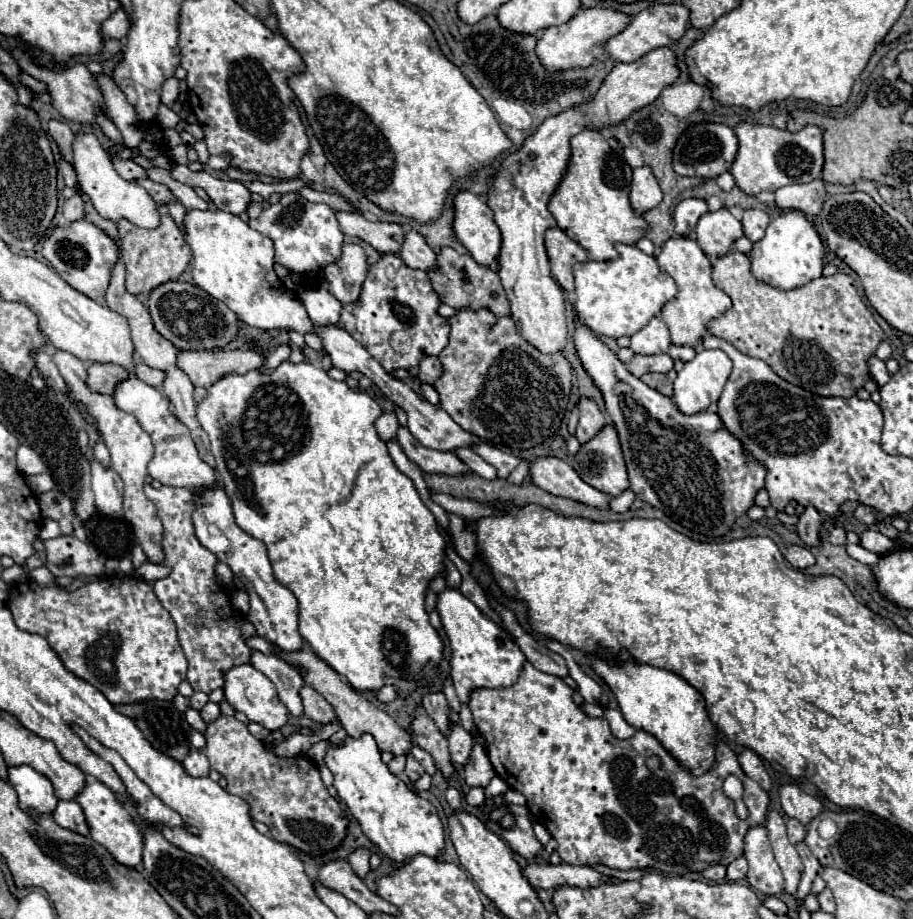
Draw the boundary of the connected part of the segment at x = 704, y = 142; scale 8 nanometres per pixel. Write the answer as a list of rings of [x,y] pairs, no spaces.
[[[714,122],[688,124],[688,128],[680,134],[680,138],[674,146],[672,166],[674,166],[674,172],[680,176],[716,178],[718,174],[730,170],[736,150],[738,150],[738,140],[736,140],[736,134],[732,132],[732,128],[728,128],[724,124],[714,124]]]

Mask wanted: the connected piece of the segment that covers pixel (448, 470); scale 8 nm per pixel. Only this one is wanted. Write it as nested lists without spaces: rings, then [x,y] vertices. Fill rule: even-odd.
[[[400,428],[396,440],[406,456],[428,474],[472,474],[472,470],[454,452],[436,452],[422,446],[408,428]]]

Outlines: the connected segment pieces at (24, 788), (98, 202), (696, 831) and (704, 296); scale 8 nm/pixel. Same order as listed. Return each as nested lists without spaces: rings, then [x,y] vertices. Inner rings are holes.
[[[30,766],[8,768],[8,782],[18,794],[20,808],[32,818],[38,818],[38,814],[52,814],[54,806],[60,802],[60,798],[54,794],[52,782]]]
[[[82,132],[74,136],[72,154],[74,154],[74,170],[78,176],[80,190],[90,198],[92,206],[98,210],[98,214],[102,214],[102,218],[110,222],[118,222],[120,218],[126,218],[140,228],[154,228],[156,224],[160,224],[160,212],[154,198],[150,198],[150,194],[136,182],[126,182],[116,174],[106,150],[92,132]]]
[[[526,660],[514,686],[502,690],[474,690],[468,702],[476,728],[486,740],[494,772],[510,788],[524,794],[530,814],[558,842],[562,862],[578,866],[598,862],[618,870],[650,868],[670,876],[686,876],[698,874],[712,864],[726,866],[740,858],[740,852],[744,852],[744,836],[750,828],[764,822],[770,798],[758,782],[742,772],[736,754],[722,740],[716,740],[714,764],[710,770],[702,776],[694,776],[652,734],[636,730],[632,738],[618,740],[612,736],[604,718],[588,718],[584,710],[574,704],[572,696],[574,688],[570,688],[562,678],[544,674]],[[650,754],[656,754],[662,760],[662,768],[656,772],[650,772],[644,764]],[[730,774],[738,776],[744,784],[742,800],[748,806],[746,820],[736,816],[734,802],[722,790],[724,780]]]
[[[674,236],[674,238],[666,240],[666,244],[662,246],[662,252],[658,254],[656,260],[658,260],[660,270],[670,274],[678,286],[676,298],[666,302],[666,306],[662,308],[662,320],[670,328],[672,344],[696,348],[702,342],[706,324],[712,318],[720,316],[730,306],[730,298],[714,286],[712,276],[710,276],[712,274],[710,258],[704,254],[704,250],[698,246],[696,240],[692,240],[688,236]]]

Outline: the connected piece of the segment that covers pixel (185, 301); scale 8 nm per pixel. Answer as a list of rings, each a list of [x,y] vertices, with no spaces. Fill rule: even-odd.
[[[166,282],[150,292],[148,310],[154,328],[180,350],[222,348],[238,334],[236,314],[220,300],[210,298],[204,290],[188,282]]]

